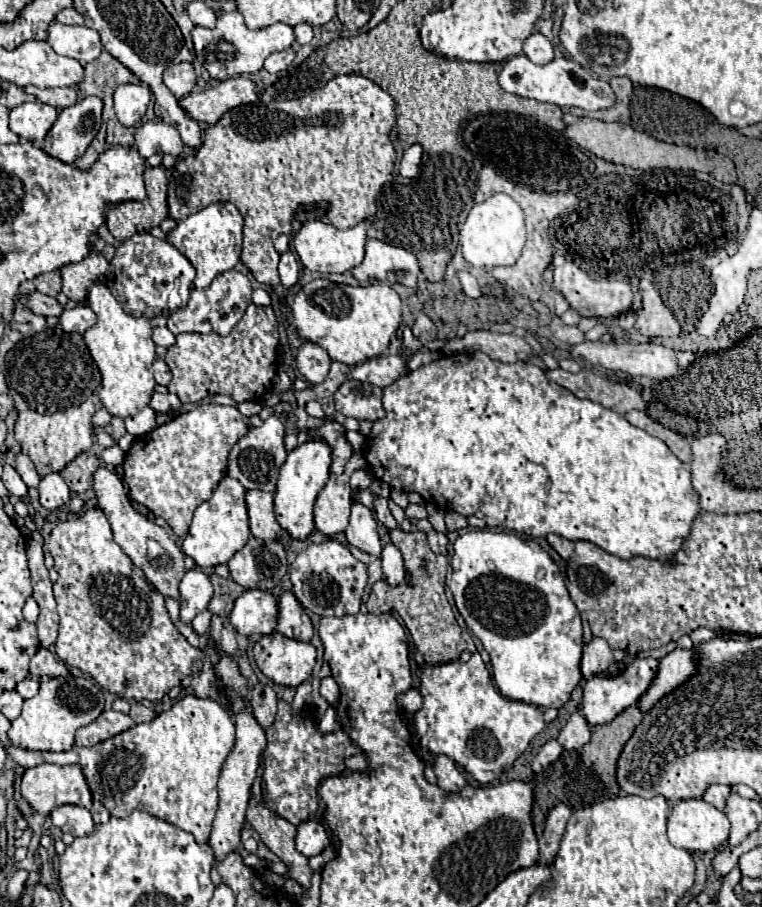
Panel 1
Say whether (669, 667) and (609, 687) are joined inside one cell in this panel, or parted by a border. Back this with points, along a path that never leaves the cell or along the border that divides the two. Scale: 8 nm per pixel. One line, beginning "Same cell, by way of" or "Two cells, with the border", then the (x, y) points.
Two cells, with the border (638, 705), (638, 700), (641, 700), (642, 696), (646, 694), (648, 688), (652, 686), (652, 682), (654, 682), (656, 674), (658, 674), (659, 661)

